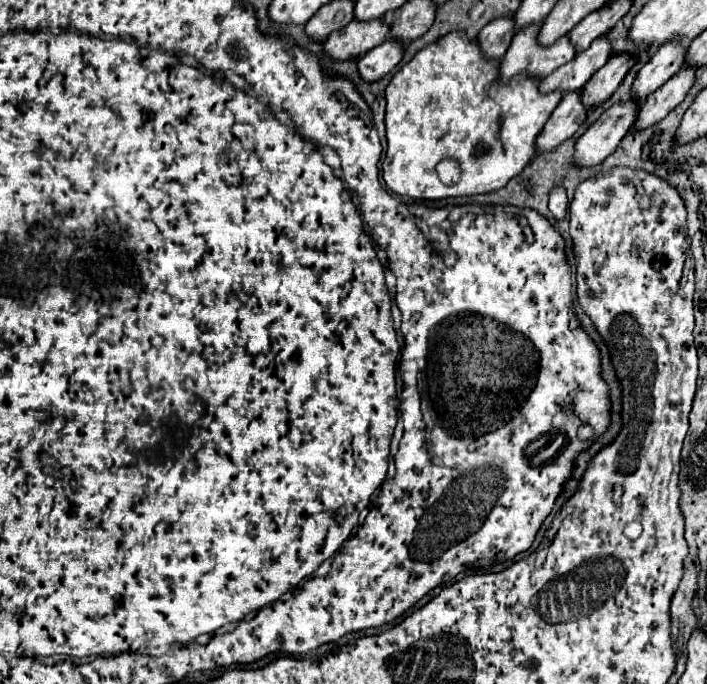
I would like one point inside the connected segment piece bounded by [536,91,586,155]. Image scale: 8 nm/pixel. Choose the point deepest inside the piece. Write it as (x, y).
(570, 114)

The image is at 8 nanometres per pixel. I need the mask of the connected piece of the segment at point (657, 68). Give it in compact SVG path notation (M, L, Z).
M670 41L652 55L652 59L636 73L632 83L630 99L642 103L650 93L662 87L670 77L674 77L684 67L684 47L680 41Z

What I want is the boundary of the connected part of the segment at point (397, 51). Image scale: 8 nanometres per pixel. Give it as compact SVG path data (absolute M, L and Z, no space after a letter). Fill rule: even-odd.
M386 39L382 45L368 51L358 61L358 73L364 81L374 83L382 79L386 73L390 73L402 59L402 45L396 39Z

